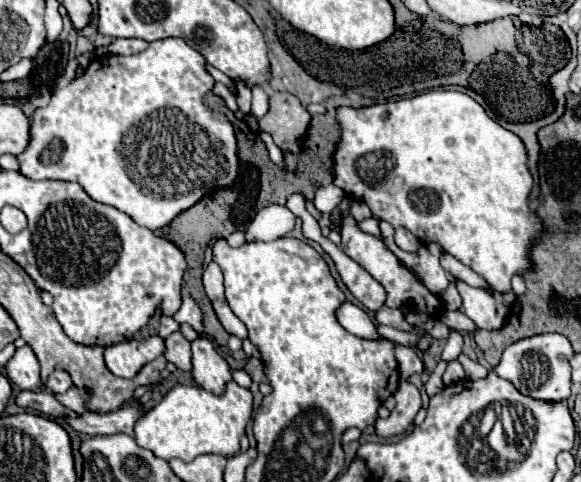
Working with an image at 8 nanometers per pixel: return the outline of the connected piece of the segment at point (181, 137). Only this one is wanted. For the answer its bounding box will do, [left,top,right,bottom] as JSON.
[17,38,239,230]

